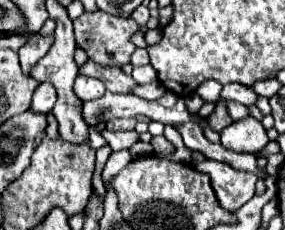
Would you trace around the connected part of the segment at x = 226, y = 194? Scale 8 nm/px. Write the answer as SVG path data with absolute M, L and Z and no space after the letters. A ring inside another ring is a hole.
M202 161L202 163L192 163L192 165L198 171L210 175L216 197L226 211L236 211L246 201L250 201L256 193L254 185L258 177L254 173L238 171L220 161Z

